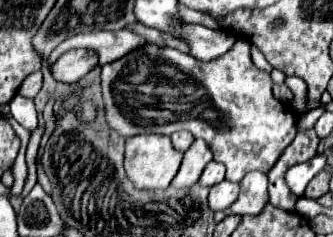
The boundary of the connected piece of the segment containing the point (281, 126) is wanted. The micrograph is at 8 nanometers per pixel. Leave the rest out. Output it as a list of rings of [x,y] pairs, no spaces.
[[[242,38],[236,40],[226,54],[210,62],[202,62],[170,46],[146,42],[128,52],[124,58],[104,64],[100,84],[106,122],[114,132],[130,138],[138,134],[170,136],[178,130],[188,130],[194,138],[200,138],[210,146],[214,160],[226,166],[226,180],[230,182],[240,182],[248,172],[254,170],[268,172],[282,150],[296,136],[296,114],[290,110],[290,106],[286,108],[284,102],[274,98],[270,74],[254,66],[250,56],[250,42]]]

